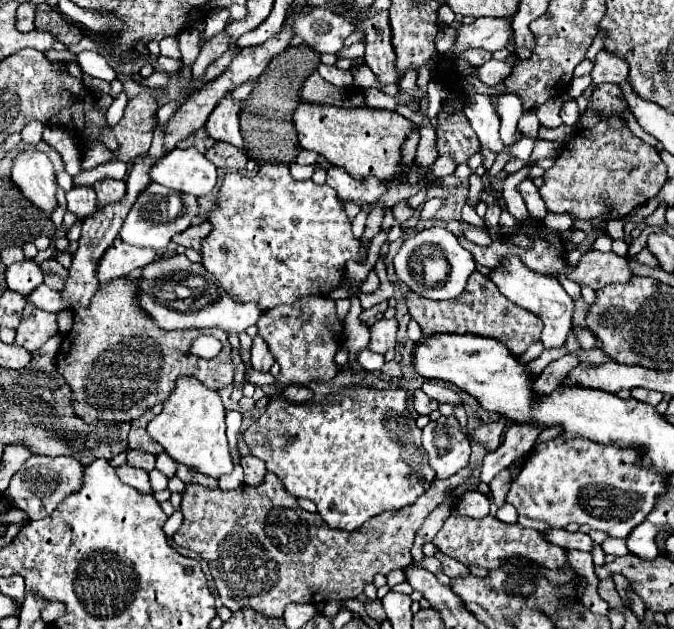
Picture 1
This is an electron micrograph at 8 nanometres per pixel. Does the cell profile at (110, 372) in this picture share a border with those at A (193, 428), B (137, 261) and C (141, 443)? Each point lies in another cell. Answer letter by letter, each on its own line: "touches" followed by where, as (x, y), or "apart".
A: touches (190, 376)
B: touches (111, 280)
C: touches (144, 411)

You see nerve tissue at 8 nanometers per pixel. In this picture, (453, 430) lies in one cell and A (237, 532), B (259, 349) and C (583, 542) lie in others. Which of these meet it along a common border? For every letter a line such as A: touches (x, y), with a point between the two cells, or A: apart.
A: touches (451, 474)
B: apart
C: apart

